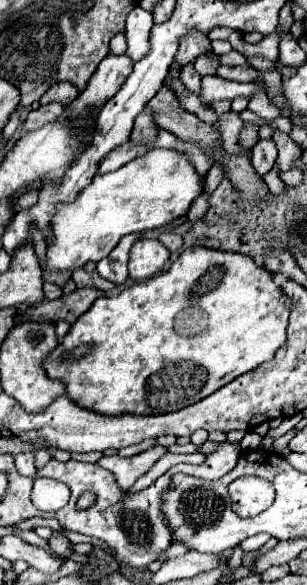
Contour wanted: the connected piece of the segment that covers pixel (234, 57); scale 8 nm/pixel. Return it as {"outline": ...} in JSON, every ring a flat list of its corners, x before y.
{"outline":[[232,50,230,54,224,54,224,56,218,56,218,60,220,60,221,64,227,65,230,67,233,66,250,66,248,64,248,60,240,54,240,52,236,52,236,50]]}

